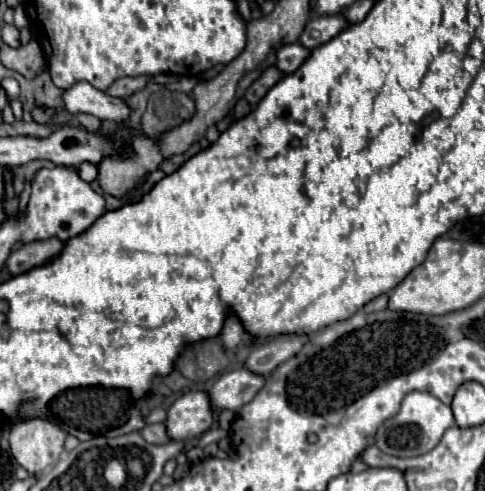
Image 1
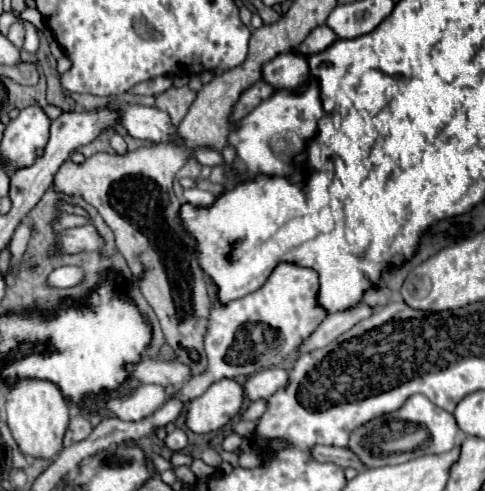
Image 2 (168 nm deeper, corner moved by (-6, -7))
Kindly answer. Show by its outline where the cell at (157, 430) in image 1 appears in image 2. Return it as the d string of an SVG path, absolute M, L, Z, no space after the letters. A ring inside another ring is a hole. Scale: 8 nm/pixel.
M174 430L174 432L170 432L170 434L166 436L164 444L166 444L166 448L172 450L172 452L180 452L182 448L186 448L188 442L186 442L186 434L184 434L184 430Z

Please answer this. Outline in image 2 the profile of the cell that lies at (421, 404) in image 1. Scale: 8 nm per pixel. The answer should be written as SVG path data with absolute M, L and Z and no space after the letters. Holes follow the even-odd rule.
M414 394L406 400L406 404L400 410L388 416L380 416L368 422L364 428L354 430L348 448L356 452L368 468L378 468L388 464L402 464L418 456L446 454L454 448L456 440L458 440L458 424L454 420L454 414L438 408L426 396Z

